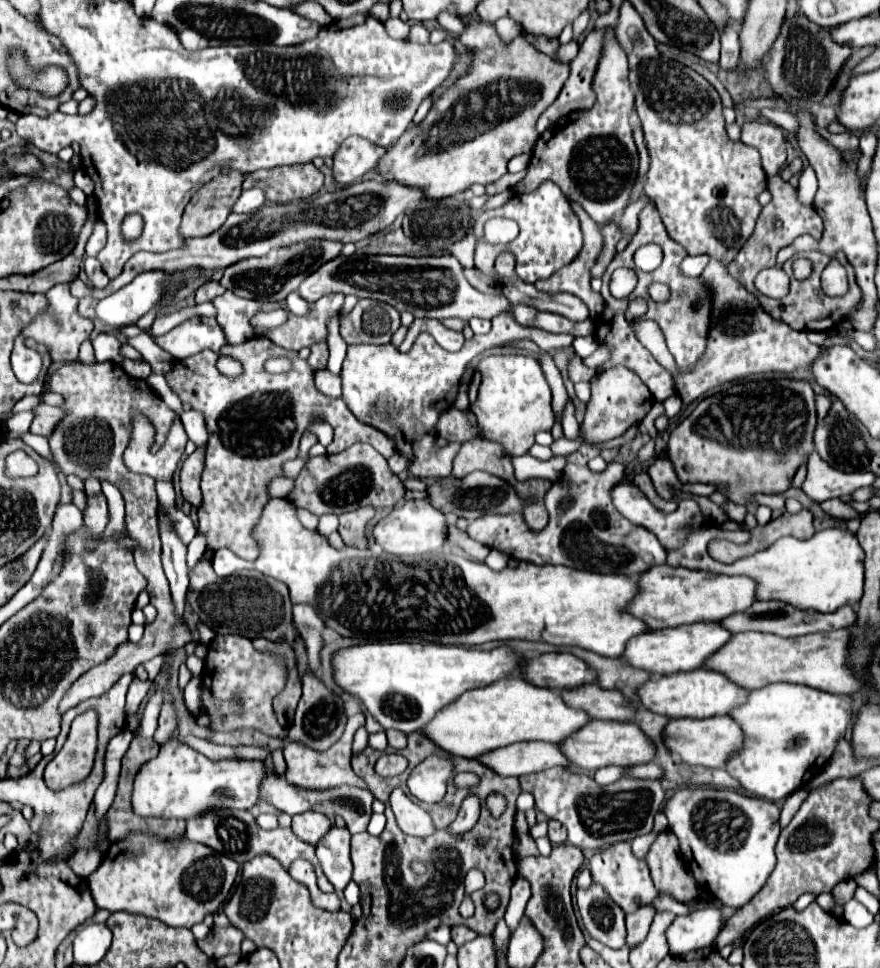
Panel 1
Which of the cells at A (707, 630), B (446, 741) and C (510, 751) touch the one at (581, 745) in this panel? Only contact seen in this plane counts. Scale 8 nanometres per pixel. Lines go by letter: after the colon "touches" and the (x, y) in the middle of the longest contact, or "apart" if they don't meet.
A: apart
B: touches (575, 732)
C: touches (565, 755)

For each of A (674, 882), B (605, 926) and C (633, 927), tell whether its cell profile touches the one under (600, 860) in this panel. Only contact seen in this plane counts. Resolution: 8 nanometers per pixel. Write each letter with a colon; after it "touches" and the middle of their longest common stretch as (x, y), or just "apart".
A: touches (651, 876)
B: touches (610, 897)
C: touches (638, 907)

